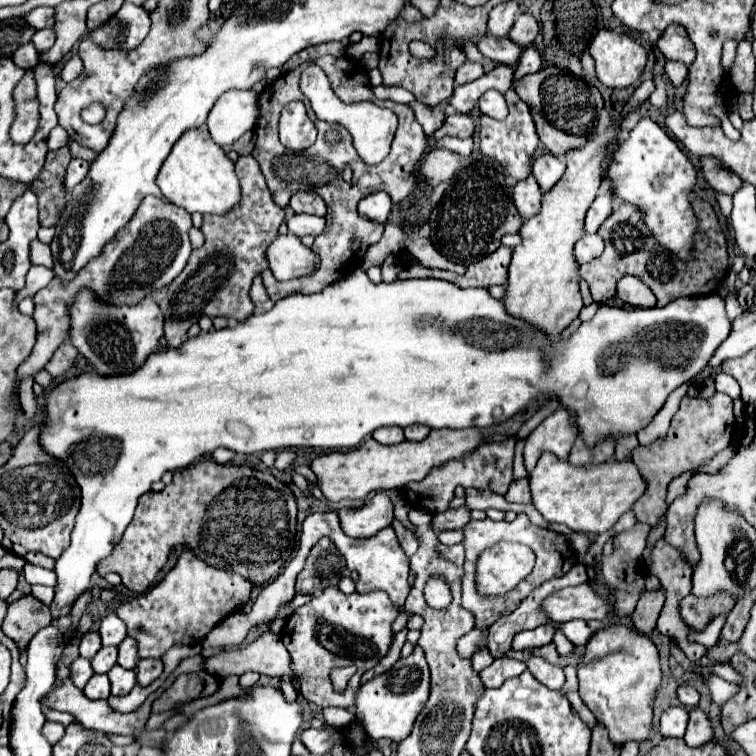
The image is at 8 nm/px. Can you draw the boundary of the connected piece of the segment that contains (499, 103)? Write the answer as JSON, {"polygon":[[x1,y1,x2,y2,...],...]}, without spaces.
{"polygon":[[488,90,480,98,480,112,490,116,490,118,504,120,508,116,508,104,506,104,506,100,504,100,504,96,500,92]]}

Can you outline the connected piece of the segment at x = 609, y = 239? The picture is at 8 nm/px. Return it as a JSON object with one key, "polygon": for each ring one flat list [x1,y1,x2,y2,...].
{"polygon":[[694,198,692,210,698,216,698,228,696,228,696,236,694,236,694,252,688,262,680,262,680,258,676,258,676,254,672,254,668,250,660,250,660,246,656,246,656,240,648,234,648,226,644,226,642,210,628,202,620,202,614,208,614,212,602,222,602,226,598,230,598,234,606,242,606,250,602,252,602,256,580,266,580,274,588,282,594,302,602,304,602,302,614,298,616,282,626,274,640,278,654,292,660,308,676,298,682,298,682,296,714,294,720,288,720,284,724,282,726,272,728,272,726,238,720,230,714,210,708,202]]}

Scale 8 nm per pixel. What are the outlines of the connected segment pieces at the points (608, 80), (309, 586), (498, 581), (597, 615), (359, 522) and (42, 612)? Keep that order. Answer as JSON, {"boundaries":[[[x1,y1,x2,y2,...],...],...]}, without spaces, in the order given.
{"boundaries":[[[602,28,588,44,590,56,596,60,598,80,608,88,628,88,640,76,648,60,648,52,630,34]],[[324,536,316,546,312,546,306,558,306,566,296,580,296,594,324,592,330,586,338,586,344,574,344,556,334,548,334,542]],[[498,542,476,562,476,590,480,596,500,596,514,590,534,566,534,554,524,544]],[[590,584,564,588,544,600,544,610,556,622,566,620,606,620,612,614,608,598,596,594]],[[376,494,362,508,342,508,338,512,340,526,350,538,372,538,388,528,394,520,392,502,384,494]],[[26,594,8,606,2,630,6,636,18,642,20,650,24,650,30,638,50,622,52,622,50,608,40,600,36,600,32,594]]]}

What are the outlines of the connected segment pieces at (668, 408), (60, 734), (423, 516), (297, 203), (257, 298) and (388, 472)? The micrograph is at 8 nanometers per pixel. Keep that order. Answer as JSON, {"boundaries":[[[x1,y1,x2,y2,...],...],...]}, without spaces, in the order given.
{"boundaries":[[[687,382,678,387,668,396,665,404,654,416,652,422,637,433,640,445,650,445,658,438,662,438,667,434,671,419,678,410,681,399,687,395,689,387,690,382]],[[46,722,46,726,42,728,46,740,54,746,56,742,60,742,60,738,64,738,64,726,56,724,56,722]],[[412,508,412,510,408,512,408,520,410,520,414,526,420,526,420,528,424,528,424,526,428,526,428,524,432,522,432,514,430,514,430,512,426,512,426,510]],[[296,192,290,198,290,208,296,214,316,214,316,216,326,216,326,204,316,192]],[[256,276,254,282,252,282,250,298,252,298,252,302,254,302,256,308,268,306,268,302,270,302,270,298,268,298,268,294,266,294,266,290,264,290,264,284,262,284,262,278,260,278,260,276]],[[462,428,462,430,432,430,428,434,428,438,424,438,422,442,400,442,394,446,384,446,378,444,374,438,366,438,358,448,348,450,348,452,328,452,324,456,318,456,310,468,318,478,318,488,322,490,322,494,330,500,330,502,340,502,344,498,348,500,360,500,366,498,370,492,378,492,378,490,388,490,388,488,402,488,408,482,418,482,422,478,426,478,426,474,430,474,434,468,446,464,448,460,458,460,464,458,466,454,470,454,472,450,476,450,480,444,484,444,486,438,482,434,480,428]]]}

